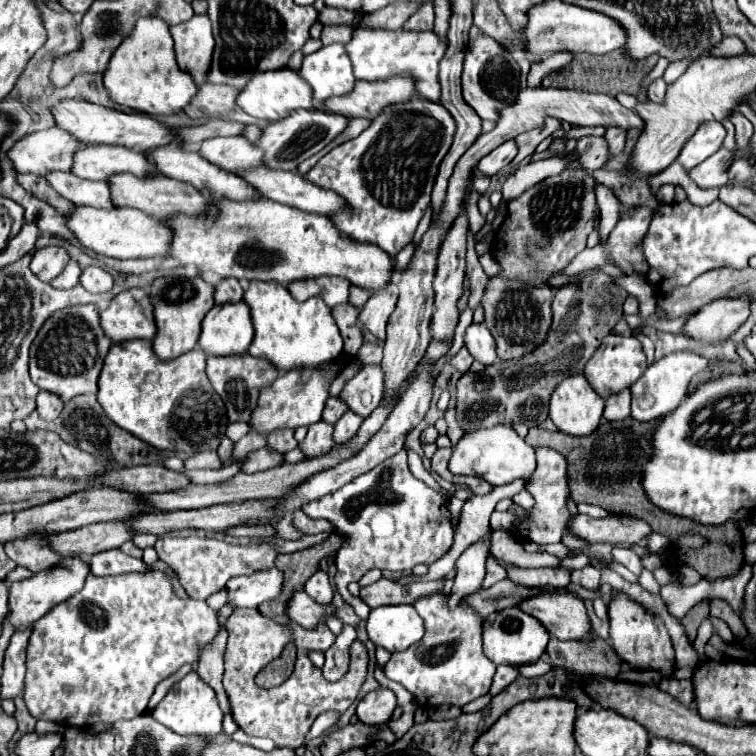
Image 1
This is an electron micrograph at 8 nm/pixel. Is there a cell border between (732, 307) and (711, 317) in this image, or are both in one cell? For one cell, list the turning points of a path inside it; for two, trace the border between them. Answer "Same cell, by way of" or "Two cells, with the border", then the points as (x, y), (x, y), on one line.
Same cell, by way of (721, 312)

